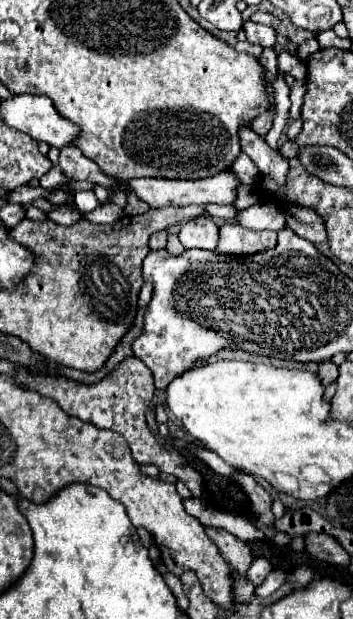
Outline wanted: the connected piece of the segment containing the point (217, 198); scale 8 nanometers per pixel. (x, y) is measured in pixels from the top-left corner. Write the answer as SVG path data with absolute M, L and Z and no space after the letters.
M220 172L210 178L181 180L166 178L136 178L128 180L132 190L138 194L140 200L148 202L150 208L162 208L162 206L188 206L188 204L234 204L236 190L240 186L240 180L234 172Z

